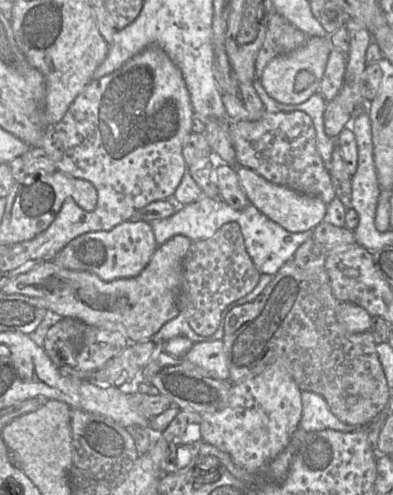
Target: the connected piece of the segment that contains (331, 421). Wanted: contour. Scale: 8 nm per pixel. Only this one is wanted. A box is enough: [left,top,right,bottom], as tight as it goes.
[299,391,366,432]

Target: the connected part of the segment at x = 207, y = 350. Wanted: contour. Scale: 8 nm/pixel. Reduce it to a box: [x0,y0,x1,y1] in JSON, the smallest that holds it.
[183,340,230,380]

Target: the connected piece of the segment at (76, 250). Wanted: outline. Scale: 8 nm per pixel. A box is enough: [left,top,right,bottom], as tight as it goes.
[52,221,158,281]

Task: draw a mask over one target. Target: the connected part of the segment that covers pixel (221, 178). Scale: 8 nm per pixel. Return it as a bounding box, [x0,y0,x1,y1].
[215,163,250,210]

